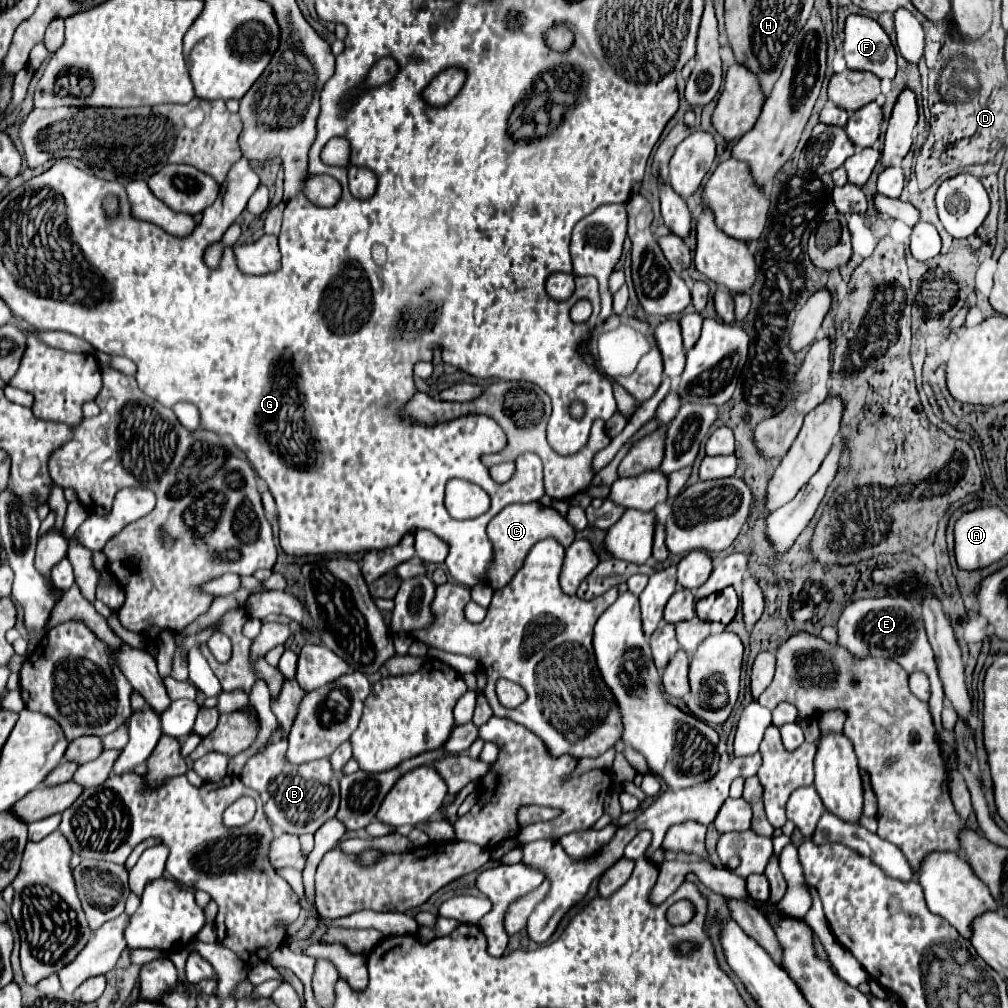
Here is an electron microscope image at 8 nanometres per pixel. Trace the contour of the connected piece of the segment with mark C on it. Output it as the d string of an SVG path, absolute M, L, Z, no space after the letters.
M528 502L528 504L510 504L510 506L502 508L502 512L496 514L488 524L488 538L494 544L494 564L488 572L488 584L494 590L500 590L522 568L524 558L528 556L528 552L532 550L532 546L536 542L540 542L544 538L554 538L564 548L568 548L572 544L572 540L576 538L576 534L568 526L566 518L562 518L562 514L556 508L542 506L540 502Z

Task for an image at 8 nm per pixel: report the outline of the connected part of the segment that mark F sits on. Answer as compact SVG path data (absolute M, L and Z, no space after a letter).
M852 14L846 18L844 34L844 58L850 70L868 70L878 78L894 78L896 52L876 20Z

